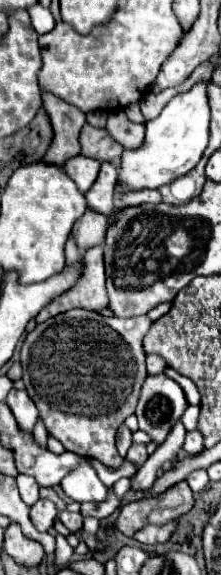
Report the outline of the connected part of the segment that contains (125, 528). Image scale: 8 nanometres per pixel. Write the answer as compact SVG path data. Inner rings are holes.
M187 482L171 486L163 496L141 498L121 508L117 518L117 530L125 536L133 536L147 524L165 524L187 514L193 508L193 492Z

